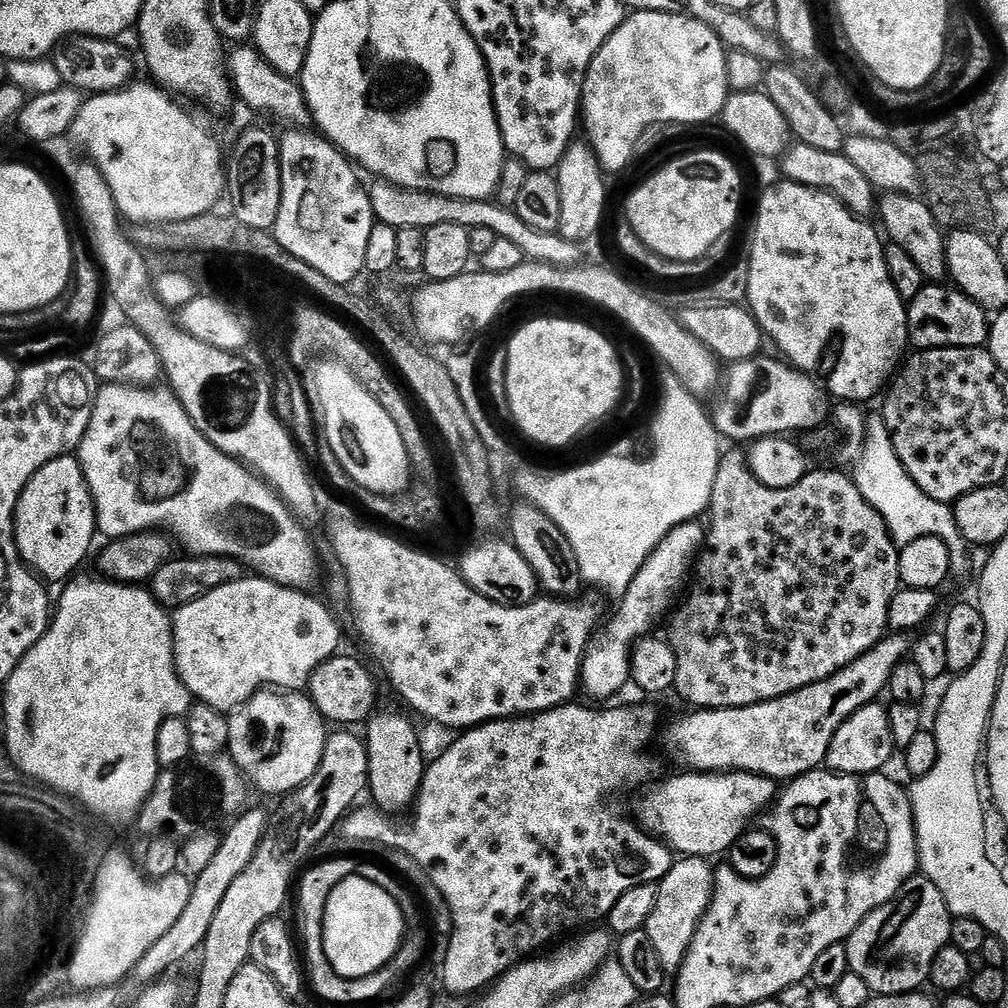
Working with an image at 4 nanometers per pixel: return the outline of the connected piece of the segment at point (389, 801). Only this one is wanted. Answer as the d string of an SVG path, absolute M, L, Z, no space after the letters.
M380 712L367 721L368 736L368 787L367 791L372 792L371 803L375 807L389 813L400 814L400 811L407 809L415 801L416 793L420 791L420 782L424 777L426 757L419 748L420 736L417 725L414 726L400 712Z

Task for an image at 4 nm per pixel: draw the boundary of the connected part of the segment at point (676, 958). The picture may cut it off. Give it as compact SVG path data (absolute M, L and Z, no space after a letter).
M702 856L677 859L658 885L658 903L644 923L643 931L647 932L650 942L654 942L654 950L658 950L658 962L666 974L675 973L679 968L684 952L690 946L712 901L714 868L708 864L711 863Z

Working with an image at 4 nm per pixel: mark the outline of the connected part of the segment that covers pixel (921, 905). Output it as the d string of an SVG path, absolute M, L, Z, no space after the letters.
M917 874L901 886L895 898L874 909L852 931L846 941L847 967L865 980L873 994L901 996L923 989L929 983L930 966L938 958L938 950L949 947L953 919L938 886Z

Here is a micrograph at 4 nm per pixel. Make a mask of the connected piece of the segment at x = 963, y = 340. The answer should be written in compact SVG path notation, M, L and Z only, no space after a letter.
M940 282L929 283L918 294L918 298L907 301L908 310L908 338L911 347L916 350L925 348L984 348L988 342L989 317L985 309L975 304L966 293L955 286L947 286Z

